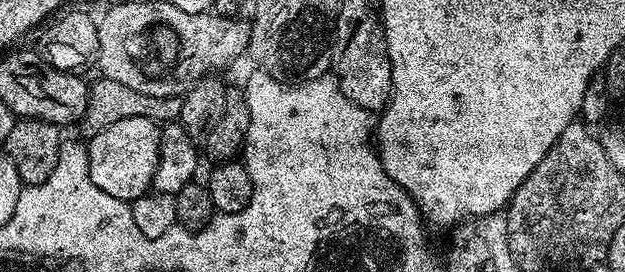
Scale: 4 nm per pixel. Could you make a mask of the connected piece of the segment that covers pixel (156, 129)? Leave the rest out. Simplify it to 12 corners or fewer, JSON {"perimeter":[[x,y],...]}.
{"perimeter":[[117,120],[86,143],[101,192],[133,203],[152,189],[161,126]]}

